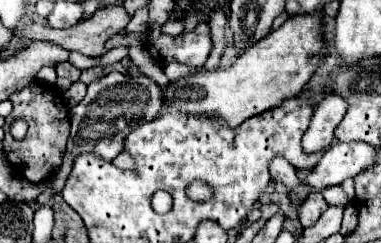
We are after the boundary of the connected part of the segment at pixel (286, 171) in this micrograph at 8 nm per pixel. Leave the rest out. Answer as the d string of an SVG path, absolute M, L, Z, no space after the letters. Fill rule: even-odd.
M274 156L274 160L270 162L270 176L272 176L272 180L276 180L276 182L284 182L286 188L296 190L302 200L312 192L306 184L302 184L302 182L298 180L296 168L292 168L292 164L290 164L288 160L284 160L282 156Z

